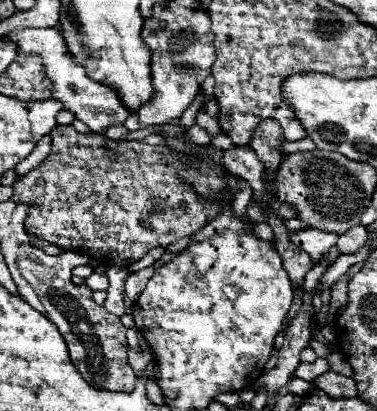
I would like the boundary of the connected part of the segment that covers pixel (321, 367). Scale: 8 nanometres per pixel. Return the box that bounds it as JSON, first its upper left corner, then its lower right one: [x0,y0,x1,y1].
[294,359,328,381]

